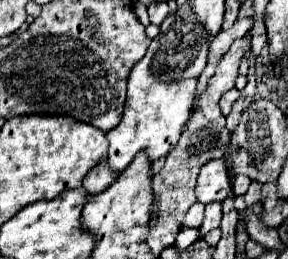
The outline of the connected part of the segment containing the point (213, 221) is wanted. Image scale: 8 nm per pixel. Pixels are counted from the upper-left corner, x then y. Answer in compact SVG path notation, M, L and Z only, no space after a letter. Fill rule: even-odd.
M219 202L207 204L205 206L205 220L203 220L203 226L199 228L201 236L205 236L213 228L219 228L219 222L221 222L221 204Z

